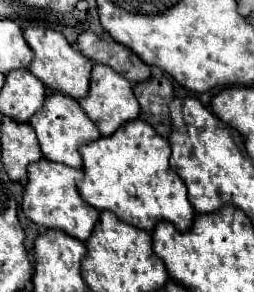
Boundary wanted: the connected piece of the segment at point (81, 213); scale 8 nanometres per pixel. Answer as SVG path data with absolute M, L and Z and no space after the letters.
M45 158L31 162L29 174L27 174L27 184L25 184L25 190L23 190L21 208L23 208L25 216L31 218L37 226L61 228L63 232L85 242L93 232L93 226L99 218L99 210L89 206L79 196L75 174L77 174L75 168L69 168L69 166L59 164L59 162L49 162Z

